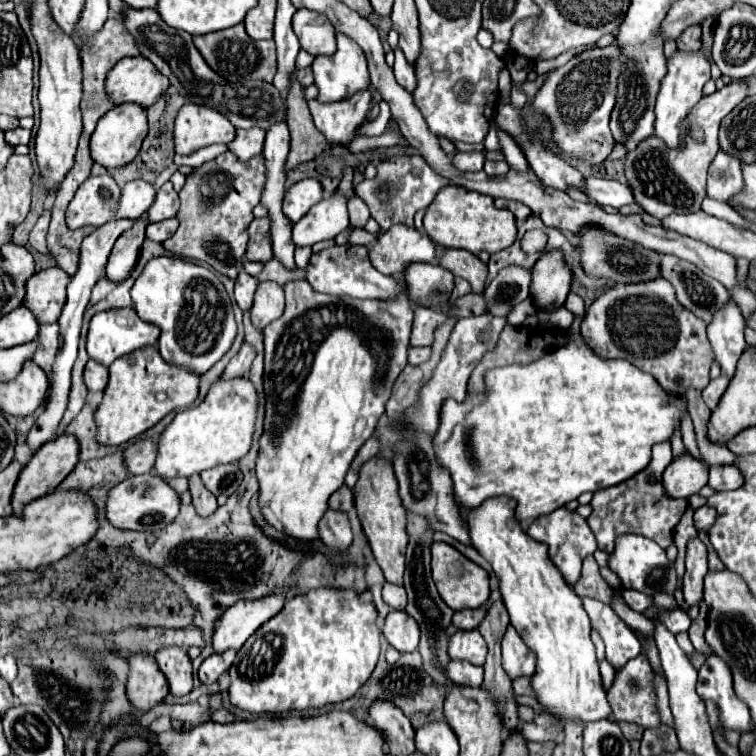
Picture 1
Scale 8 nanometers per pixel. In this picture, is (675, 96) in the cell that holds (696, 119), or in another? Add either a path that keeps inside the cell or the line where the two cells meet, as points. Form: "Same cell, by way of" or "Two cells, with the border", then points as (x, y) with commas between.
Two cells, with the border (682, 143), (681, 125), (683, 120), (686, 119), (691, 108), (694, 108), (695, 104), (698, 104), (699, 100), (702, 100), (704, 96)

